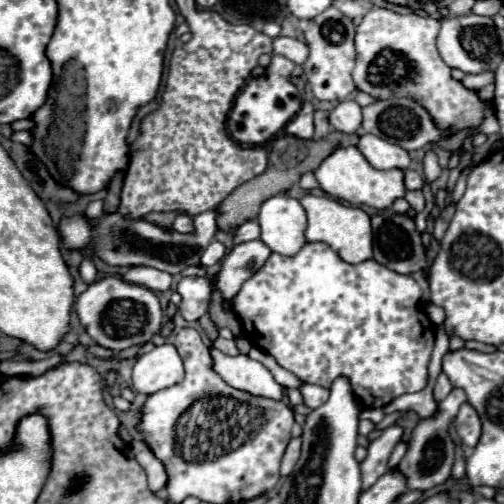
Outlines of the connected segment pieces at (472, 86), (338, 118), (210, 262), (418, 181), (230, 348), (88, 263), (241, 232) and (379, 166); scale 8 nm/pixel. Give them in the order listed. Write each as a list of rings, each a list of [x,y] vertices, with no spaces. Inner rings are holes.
[[[486,73],[486,74],[479,74],[479,75],[466,75],[462,79],[462,84],[466,86],[466,88],[470,90],[479,90],[490,83],[495,81],[494,73]]]
[[[344,100],[340,102],[332,112],[330,112],[330,126],[338,132],[358,132],[360,120],[362,120],[362,108],[354,100]]]
[[[218,240],[210,242],[210,246],[202,254],[202,266],[214,266],[214,264],[218,264],[224,258],[224,254],[226,254],[224,244],[220,244]]]
[[[404,170],[406,174],[406,188],[408,190],[420,190],[424,186],[424,178],[416,170]]]
[[[216,338],[212,346],[214,346],[214,348],[218,348],[220,352],[228,354],[228,356],[238,356],[238,354],[240,354],[240,352],[238,352],[238,348],[236,348],[236,344],[234,344],[234,340],[224,340],[224,338]]]
[[[86,258],[86,260],[80,264],[80,278],[82,278],[86,284],[92,284],[92,282],[96,280],[96,268],[94,268],[92,260]]]
[[[248,220],[234,232],[234,244],[256,240],[258,236],[260,236],[260,226],[256,224],[256,220]]]
[[[362,134],[358,142],[358,150],[362,156],[374,166],[376,170],[390,170],[390,168],[408,168],[410,166],[410,156],[404,148],[390,144],[378,136],[372,134]]]

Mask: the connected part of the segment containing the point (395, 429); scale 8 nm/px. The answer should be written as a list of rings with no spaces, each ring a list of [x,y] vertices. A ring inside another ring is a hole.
[[[392,424],[374,442],[368,444],[368,456],[360,464],[360,468],[362,468],[362,490],[368,490],[382,474],[386,474],[388,458],[390,458],[394,446],[402,440],[402,436],[404,436],[404,428],[398,424]]]

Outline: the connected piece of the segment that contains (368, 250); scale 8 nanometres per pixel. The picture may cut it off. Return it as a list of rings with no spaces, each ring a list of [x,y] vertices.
[[[306,194],[300,202],[302,202],[302,206],[308,214],[308,228],[306,228],[306,240],[308,242],[328,244],[348,264],[360,264],[360,262],[372,258],[370,216],[362,208],[346,206],[346,204],[340,204],[334,198],[314,196],[314,194]]]

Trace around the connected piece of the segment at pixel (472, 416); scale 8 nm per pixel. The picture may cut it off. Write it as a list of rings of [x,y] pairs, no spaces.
[[[462,404],[458,414],[456,414],[456,420],[454,420],[454,426],[456,426],[456,432],[462,440],[462,444],[466,446],[476,446],[478,444],[478,438],[480,438],[480,418],[476,414],[476,410],[470,406],[470,404]]]

